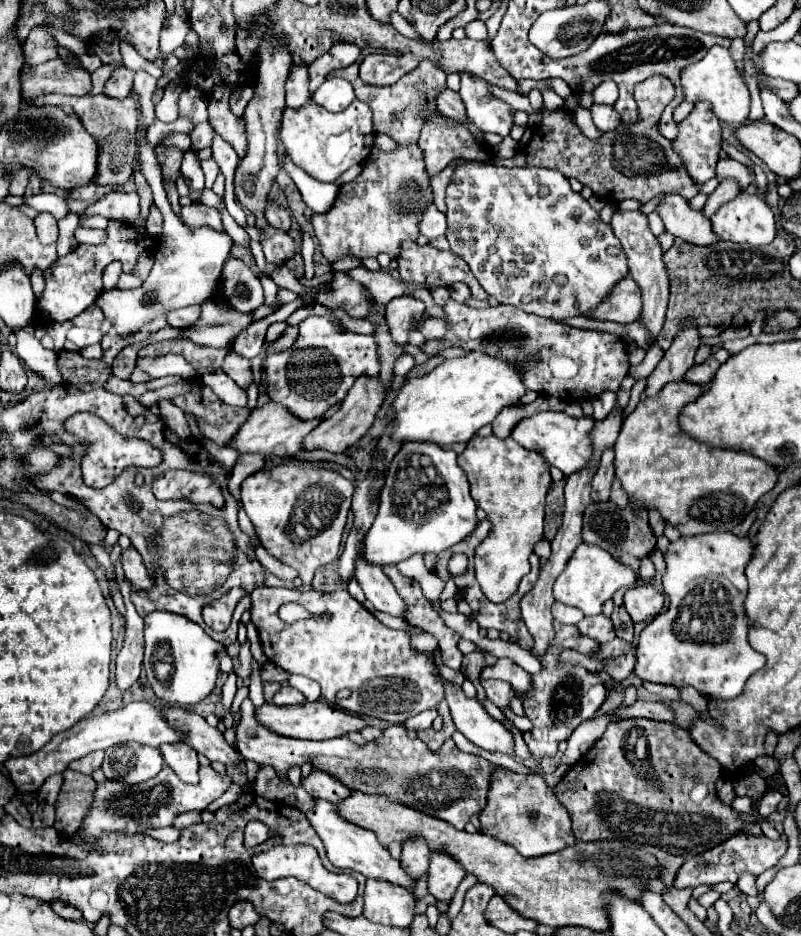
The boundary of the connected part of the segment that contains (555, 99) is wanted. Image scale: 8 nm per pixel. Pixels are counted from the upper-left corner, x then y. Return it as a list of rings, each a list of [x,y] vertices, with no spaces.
[[[545,90],[543,92],[543,104],[547,110],[559,110],[559,108],[563,108],[563,98],[557,96],[553,90]]]

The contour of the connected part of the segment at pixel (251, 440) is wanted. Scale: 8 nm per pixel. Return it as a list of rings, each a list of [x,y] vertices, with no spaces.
[[[265,404],[263,408],[255,408],[249,418],[245,420],[245,424],[237,430],[237,434],[229,440],[227,446],[235,448],[239,452],[239,456],[243,454],[261,454],[265,458],[269,456],[279,456],[279,458],[295,458],[295,454],[305,452],[303,448],[303,438],[319,424],[321,420],[309,420],[309,422],[301,422],[295,416],[289,416],[289,412],[285,412],[279,404]]]

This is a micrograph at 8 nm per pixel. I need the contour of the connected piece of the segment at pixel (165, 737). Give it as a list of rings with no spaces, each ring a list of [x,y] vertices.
[[[129,702],[113,712],[91,714],[83,718],[73,728],[69,728],[69,732],[61,732],[53,736],[53,740],[45,744],[45,748],[41,748],[39,752],[33,752],[21,758],[9,758],[5,762],[5,768],[19,792],[35,792],[45,782],[45,778],[49,778],[55,772],[63,772],[71,760],[83,758],[93,750],[105,750],[113,744],[121,744],[129,740],[139,744],[149,744],[149,746],[161,746],[165,742],[179,742],[181,734],[169,728],[169,724],[165,724],[165,720],[155,712],[155,708],[149,702]]]

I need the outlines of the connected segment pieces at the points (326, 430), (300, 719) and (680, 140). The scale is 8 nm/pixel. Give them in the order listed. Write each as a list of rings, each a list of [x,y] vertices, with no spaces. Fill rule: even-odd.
[[[361,374],[361,376],[355,380],[355,384],[351,386],[351,390],[347,392],[345,400],[341,402],[339,412],[335,412],[333,416],[325,418],[325,422],[321,422],[321,424],[305,438],[305,448],[307,448],[307,450],[317,450],[317,448],[321,448],[321,450],[335,452],[335,454],[345,452],[349,446],[353,446],[355,442],[359,442],[359,440],[365,436],[365,432],[369,430],[369,426],[371,426],[373,420],[375,420],[377,410],[381,408],[383,400],[387,398],[385,394],[387,394],[387,386],[381,382],[379,376],[377,376],[377,378],[371,378],[371,376]]]
[[[323,700],[317,702],[305,702],[297,706],[275,706],[275,704],[263,704],[255,708],[255,718],[261,726],[267,730],[279,734],[279,736],[289,736],[289,738],[303,738],[303,740],[329,740],[343,736],[347,732],[357,732],[365,726],[365,722],[359,716],[353,716],[341,708],[335,708]]]
[[[697,104],[693,112],[683,122],[677,124],[677,130],[679,130],[677,136],[671,140],[673,150],[681,156],[683,168],[693,178],[693,182],[701,186],[715,176],[715,164],[719,160],[721,142],[723,142],[719,120],[713,116],[713,112],[709,112],[709,104]]]

